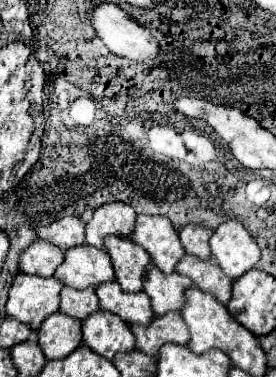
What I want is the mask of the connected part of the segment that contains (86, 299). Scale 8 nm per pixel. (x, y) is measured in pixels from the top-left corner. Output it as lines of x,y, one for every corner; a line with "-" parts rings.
64,287
62,295
60,295
60,311
74,317
74,319
80,319
80,321
84,321
92,313
100,311
94,287
88,287
84,291

